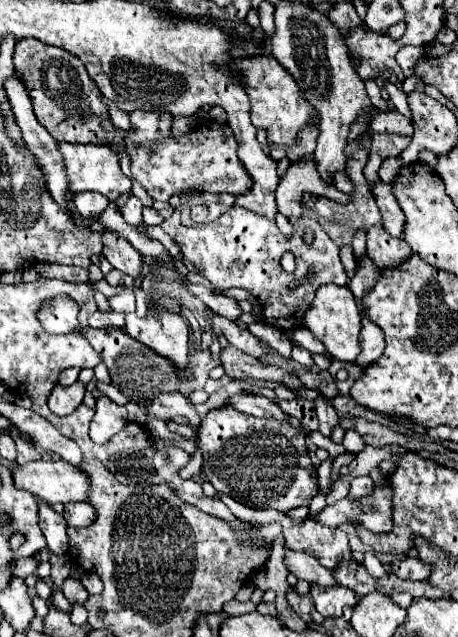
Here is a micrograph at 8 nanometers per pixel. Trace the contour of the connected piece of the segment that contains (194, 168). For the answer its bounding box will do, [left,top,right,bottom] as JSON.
[125,109,251,201]

